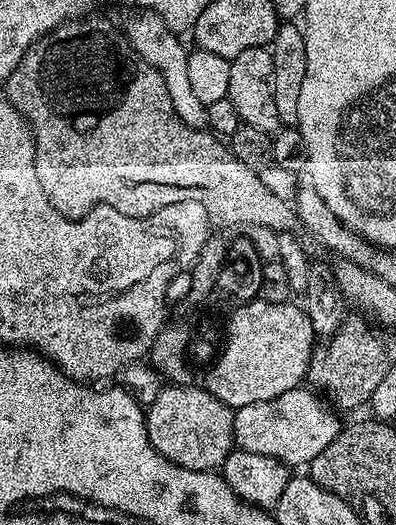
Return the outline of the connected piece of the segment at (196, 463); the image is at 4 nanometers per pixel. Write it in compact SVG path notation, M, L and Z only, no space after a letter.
M165 385L154 404L146 407L150 444L166 460L187 470L215 471L223 467L226 456L234 449L233 407L222 404L203 385Z

